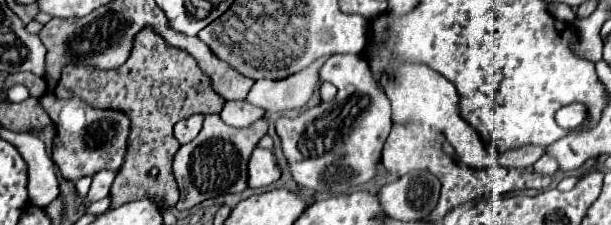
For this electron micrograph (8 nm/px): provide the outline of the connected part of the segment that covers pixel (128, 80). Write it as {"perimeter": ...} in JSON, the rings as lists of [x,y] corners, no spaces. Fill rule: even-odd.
{"perimeter":[[[143,28],[135,40],[125,64],[113,70],[97,70],[91,66],[65,66],[55,88],[59,98],[83,98],[95,108],[121,110],[131,118],[131,134],[127,158],[117,172],[111,188],[111,208],[123,206],[131,200],[153,198],[161,194],[171,208],[179,200],[179,188],[171,172],[171,162],[179,150],[179,142],[173,136],[173,126],[191,114],[219,114],[225,100],[215,94],[211,78],[201,72],[197,62],[183,50],[169,46],[153,28]],[[157,166],[159,176],[151,178],[147,172]]]}

